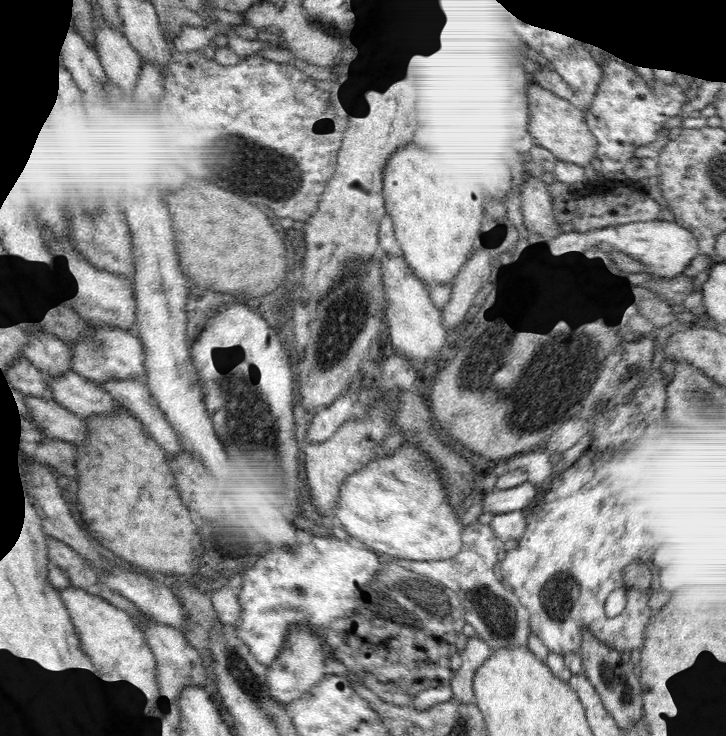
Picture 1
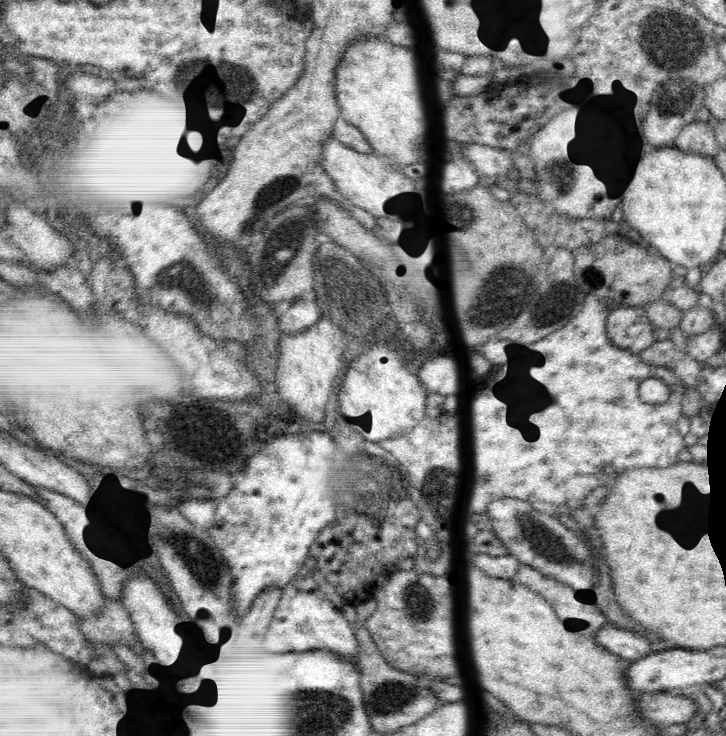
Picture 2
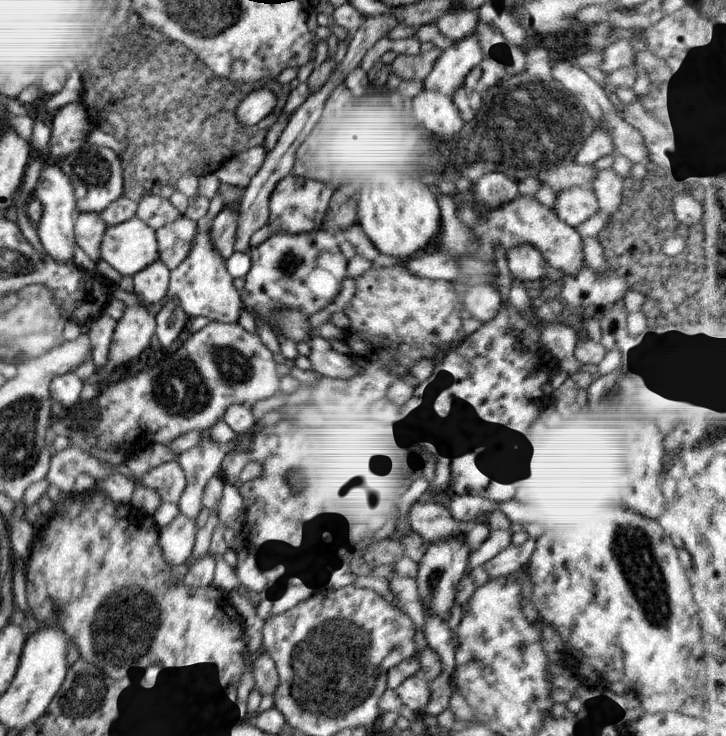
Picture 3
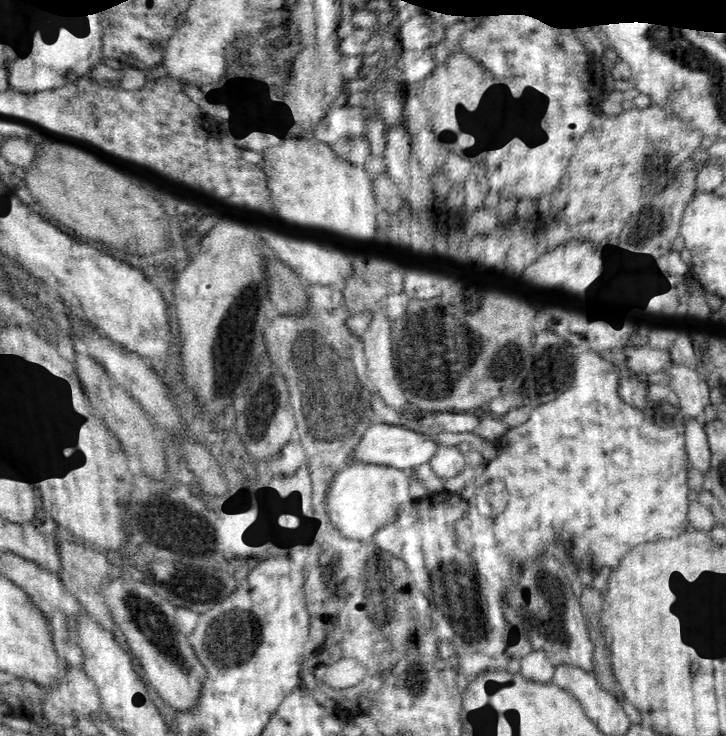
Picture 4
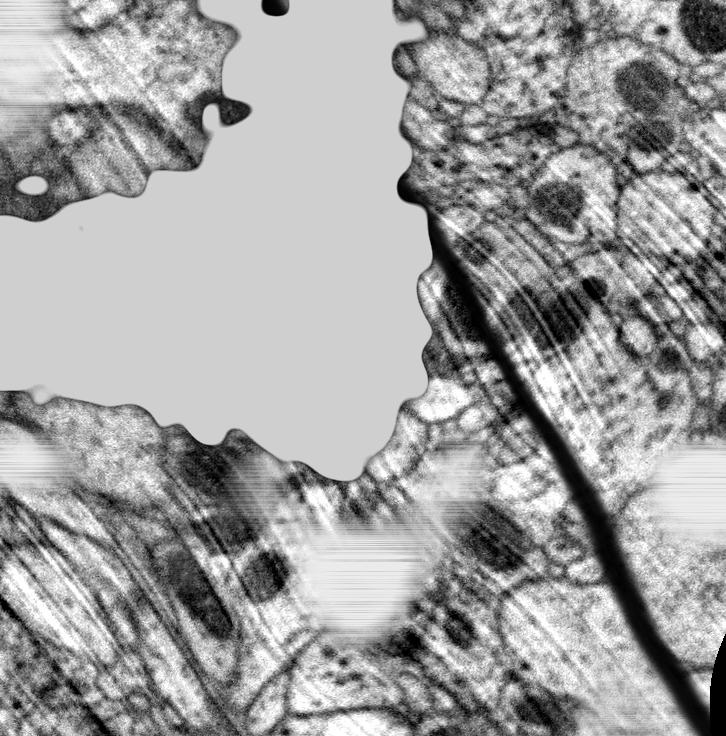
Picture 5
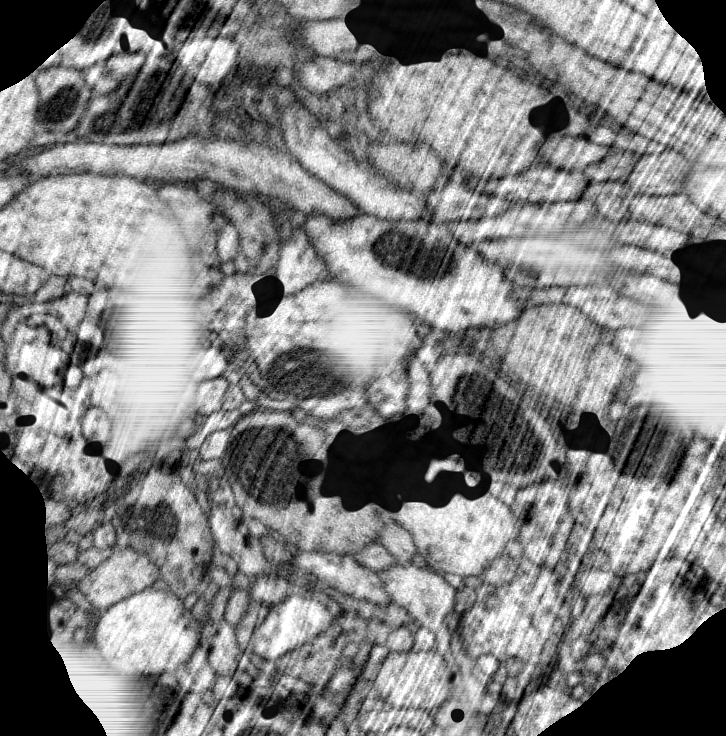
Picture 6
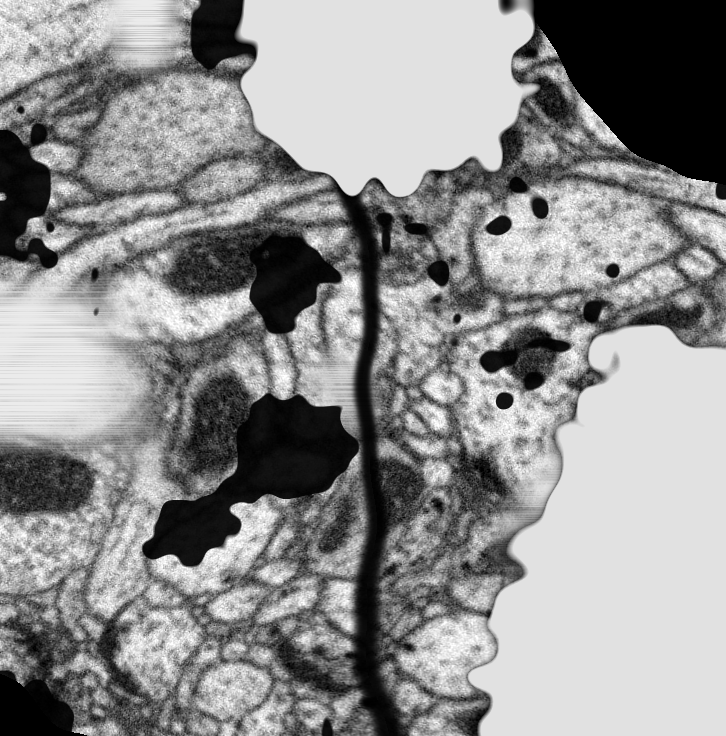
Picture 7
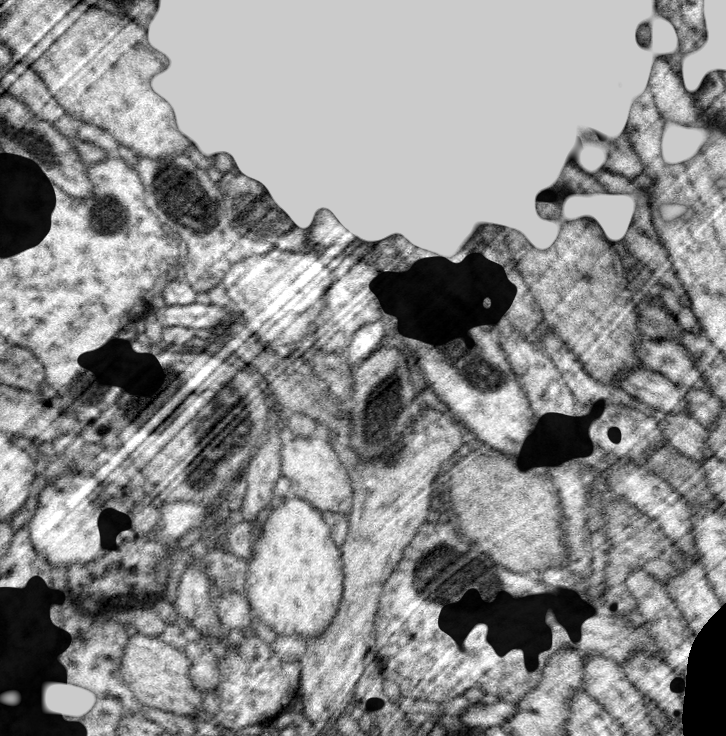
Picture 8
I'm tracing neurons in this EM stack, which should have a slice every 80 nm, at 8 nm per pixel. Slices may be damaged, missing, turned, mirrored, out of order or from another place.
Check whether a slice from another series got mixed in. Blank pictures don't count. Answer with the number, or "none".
3

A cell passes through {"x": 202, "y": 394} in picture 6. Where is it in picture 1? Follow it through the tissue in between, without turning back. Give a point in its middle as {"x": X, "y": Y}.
{"x": 522, "y": 497}

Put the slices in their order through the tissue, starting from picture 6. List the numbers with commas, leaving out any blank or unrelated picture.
6, 7, 1, 8, 2, 5, 4

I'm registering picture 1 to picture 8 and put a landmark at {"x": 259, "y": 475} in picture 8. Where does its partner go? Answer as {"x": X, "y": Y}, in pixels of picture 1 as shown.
{"x": 463, "y": 304}

